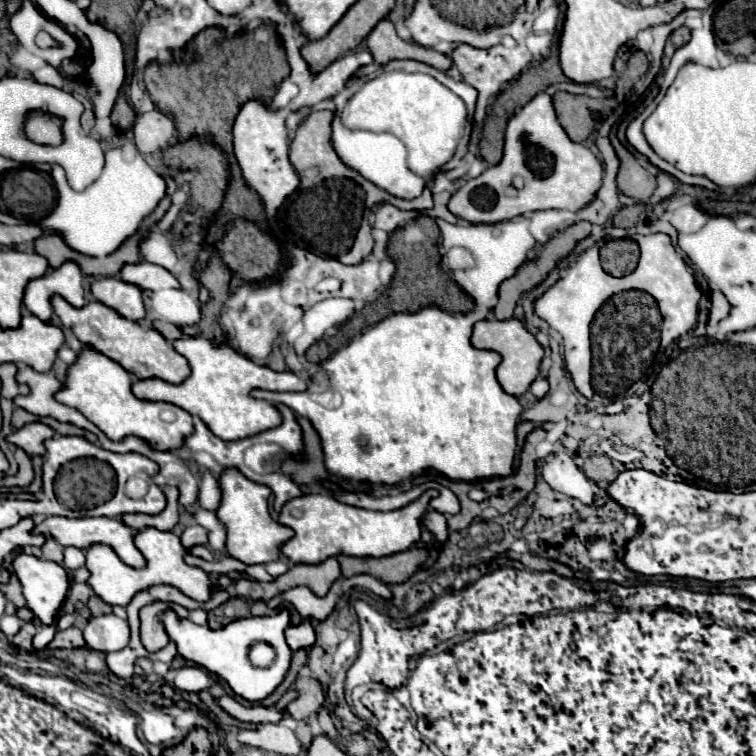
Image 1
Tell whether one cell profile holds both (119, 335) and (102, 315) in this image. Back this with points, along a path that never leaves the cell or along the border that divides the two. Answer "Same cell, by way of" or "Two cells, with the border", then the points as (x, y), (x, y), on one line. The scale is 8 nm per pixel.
Same cell, by way of (109, 327)

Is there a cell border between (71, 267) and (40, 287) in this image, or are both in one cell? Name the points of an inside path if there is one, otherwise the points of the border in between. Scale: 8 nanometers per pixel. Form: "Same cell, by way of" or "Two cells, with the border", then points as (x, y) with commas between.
Same cell, by way of (53, 281)

